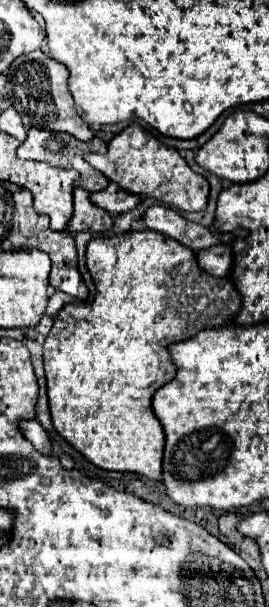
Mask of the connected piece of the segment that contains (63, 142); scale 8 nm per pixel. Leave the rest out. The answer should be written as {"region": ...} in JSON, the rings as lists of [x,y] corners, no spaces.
{"region":[[[34,127],[28,129],[28,139],[18,147],[18,157],[30,161],[44,161],[52,167],[72,169],[74,161],[80,161],[82,155],[88,151],[104,153],[106,143],[100,137],[82,143],[68,133],[52,133]]]}

